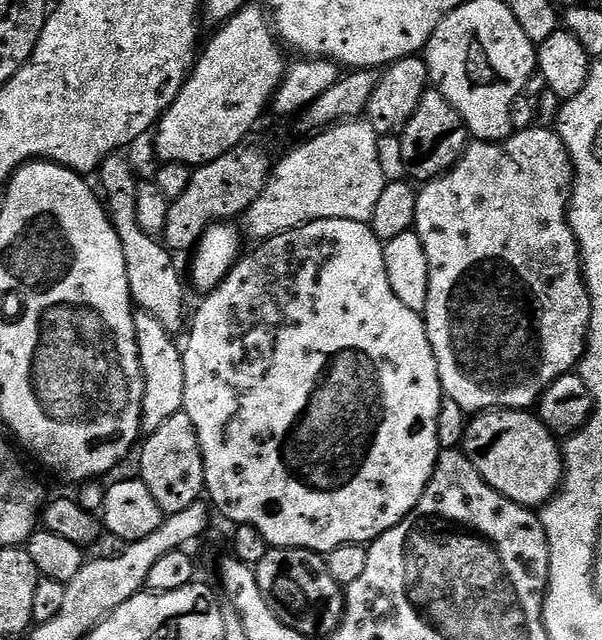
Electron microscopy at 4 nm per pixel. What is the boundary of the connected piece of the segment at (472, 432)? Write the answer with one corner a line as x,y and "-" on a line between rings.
485,410
475,415
464,433
462,453
496,491
514,500
519,506
543,507
544,503
554,497
560,483
564,481
564,455
557,435
551,434
540,423
539,417
528,410

